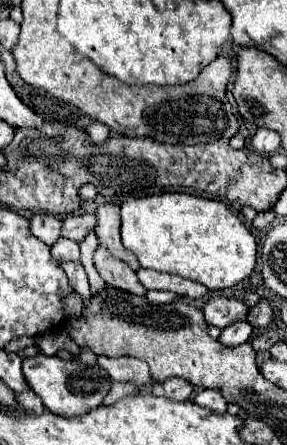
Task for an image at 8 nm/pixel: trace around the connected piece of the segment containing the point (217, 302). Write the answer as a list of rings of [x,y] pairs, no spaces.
[[[215,296],[205,304],[205,320],[207,324],[213,324],[217,328],[227,328],[235,324],[235,320],[245,320],[249,308],[243,300],[227,298],[227,296]]]

